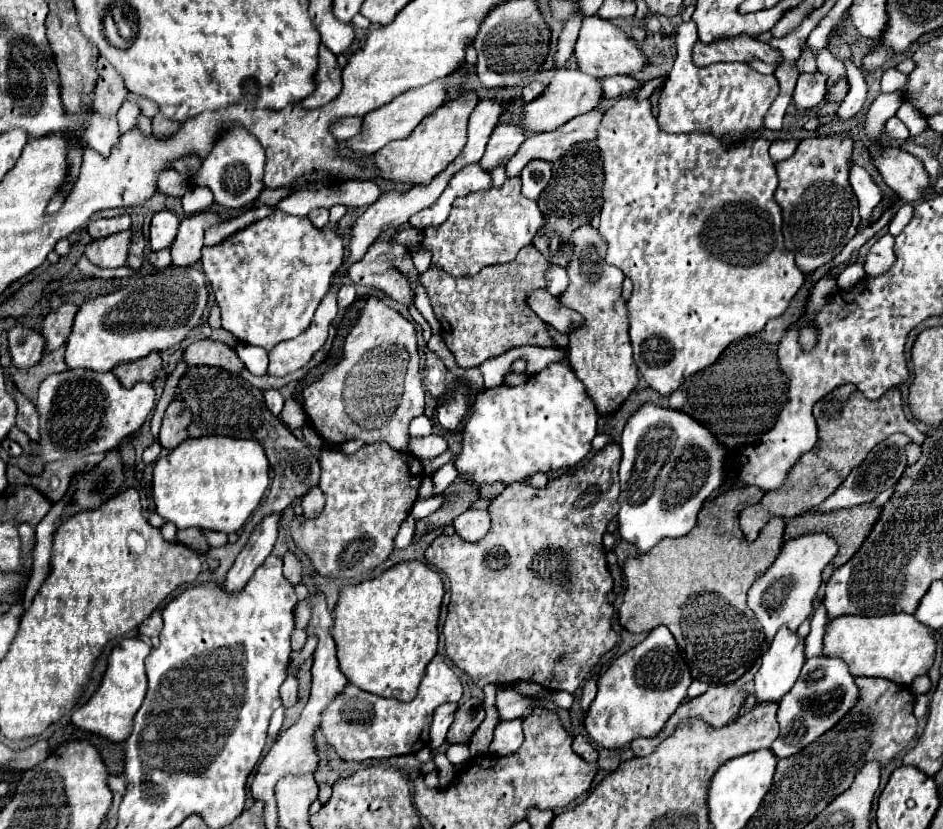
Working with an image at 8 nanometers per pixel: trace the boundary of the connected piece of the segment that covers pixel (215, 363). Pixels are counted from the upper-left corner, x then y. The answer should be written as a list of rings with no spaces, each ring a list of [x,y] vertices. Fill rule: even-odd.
[[[199,339],[199,341],[191,343],[189,347],[185,347],[183,359],[189,367],[209,365],[209,367],[229,369],[233,373],[241,373],[245,369],[245,365],[239,361],[237,353],[231,347],[227,347],[223,343],[215,343],[211,339]]]

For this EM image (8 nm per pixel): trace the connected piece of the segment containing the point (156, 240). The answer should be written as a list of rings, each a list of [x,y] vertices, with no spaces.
[[[167,209],[153,215],[153,221],[151,221],[151,237],[149,237],[151,251],[161,251],[161,249],[171,247],[175,235],[177,235],[179,221],[181,219],[175,213],[167,211]]]

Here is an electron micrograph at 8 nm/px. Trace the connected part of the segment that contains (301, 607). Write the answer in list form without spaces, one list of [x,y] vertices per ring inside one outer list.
[[[309,597],[297,603],[297,611],[295,611],[295,627],[297,629],[305,629],[309,621]]]

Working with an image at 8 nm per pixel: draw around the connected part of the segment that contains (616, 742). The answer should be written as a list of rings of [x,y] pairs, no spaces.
[[[659,625],[645,641],[615,659],[605,675],[599,677],[599,693],[589,707],[585,729],[589,737],[605,749],[621,749],[637,737],[657,737],[685,699],[691,681],[689,667],[685,665],[671,631],[665,625]]]

